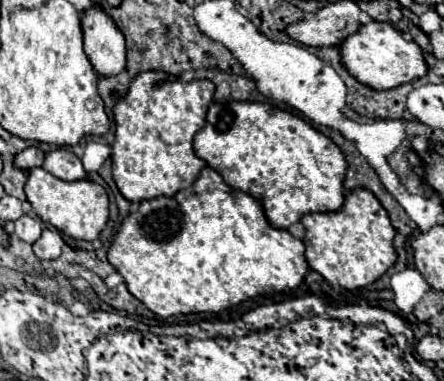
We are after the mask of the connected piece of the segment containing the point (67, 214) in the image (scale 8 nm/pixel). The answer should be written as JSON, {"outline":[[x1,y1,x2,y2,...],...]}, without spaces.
{"outline":[[31,168,27,172,25,196,31,202,35,214,45,224,51,224,59,232,63,232,67,236,73,236,73,238,79,238,79,240,95,240,109,220,107,192,91,180,65,182,65,180,59,180,59,178,51,176,43,168]]}

